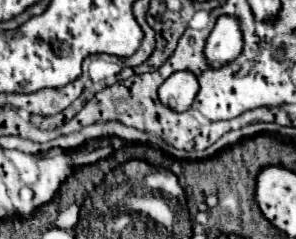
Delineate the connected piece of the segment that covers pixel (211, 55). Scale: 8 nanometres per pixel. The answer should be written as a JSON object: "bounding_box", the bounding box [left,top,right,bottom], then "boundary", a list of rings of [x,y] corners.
{"bounding_box":[204,16,242,68],"boundary":[[[220,16],[204,46],[206,62],[212,68],[222,68],[230,64],[234,58],[238,58],[240,52],[242,52],[242,32],[238,28],[238,20],[232,16]]]}

